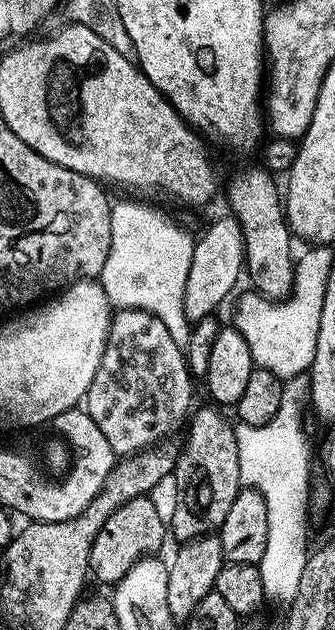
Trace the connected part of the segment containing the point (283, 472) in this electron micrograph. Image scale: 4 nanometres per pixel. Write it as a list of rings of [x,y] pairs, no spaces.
[[[289,378],[282,386],[280,411],[276,411],[271,421],[263,425],[234,425],[240,455],[240,479],[243,486],[260,491],[260,495],[264,495],[264,507],[268,507],[268,547],[264,547],[264,559],[258,561],[257,567],[260,583],[264,583],[264,595],[271,602],[294,600],[308,556],[306,513],[312,480],[310,447],[302,430],[302,405],[304,409],[307,397],[307,378]]]

